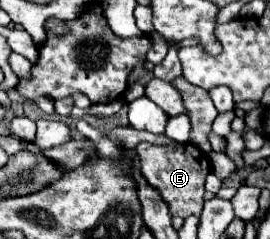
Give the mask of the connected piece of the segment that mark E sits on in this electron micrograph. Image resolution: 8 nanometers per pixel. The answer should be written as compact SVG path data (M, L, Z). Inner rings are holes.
M149 142L137 144L137 156L141 162L141 174L149 186L153 186L163 202L169 206L171 216L191 216L201 214L203 210L203 194L205 194L205 178L211 172L211 162L207 156L199 152L195 146L155 146Z

